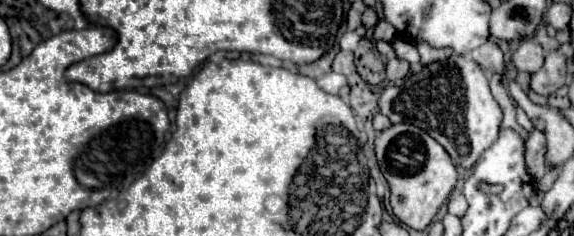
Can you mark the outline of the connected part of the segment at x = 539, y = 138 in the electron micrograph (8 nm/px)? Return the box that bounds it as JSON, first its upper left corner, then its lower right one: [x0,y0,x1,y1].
[525,131,547,181]

